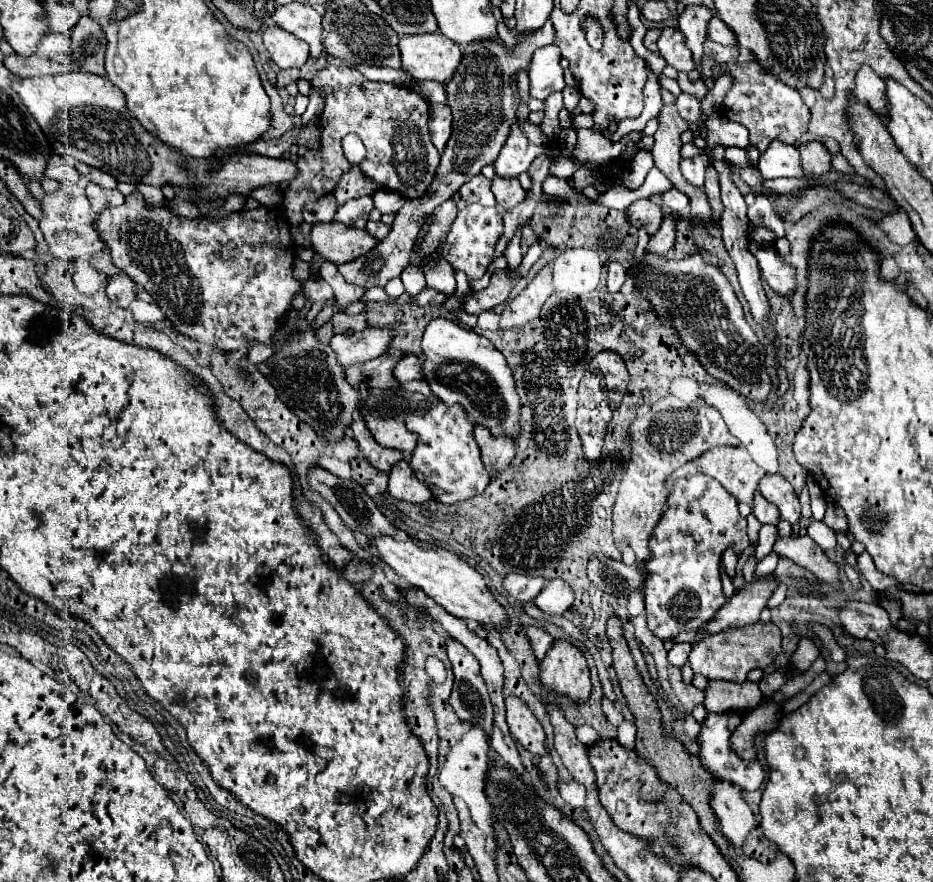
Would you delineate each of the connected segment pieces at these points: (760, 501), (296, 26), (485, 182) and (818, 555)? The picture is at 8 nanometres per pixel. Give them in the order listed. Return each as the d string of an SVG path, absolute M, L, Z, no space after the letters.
M758 492L754 496L754 516L762 522L762 524L772 524L776 526L780 522L780 512L776 510L776 506L772 506L770 502L766 502Z
M298 2L280 6L272 14L272 20L280 28L290 30L294 36L304 40L310 46L310 58L318 58L322 54L322 18L312 6Z
M482 174L474 176L472 180L468 180L458 192L462 196L462 200L466 200L468 204L482 204L482 206L496 206L494 194L490 190L492 182L488 178L484 178Z
M808 536L778 538L772 548L780 558L788 558L806 570L814 572L820 582L834 584L838 578L838 566L826 558L826 554Z

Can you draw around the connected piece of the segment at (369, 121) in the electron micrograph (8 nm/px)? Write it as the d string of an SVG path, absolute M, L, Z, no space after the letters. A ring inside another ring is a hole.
M328 66L318 70L312 78L312 90L322 94L324 110L318 116L322 130L320 148L308 150L298 162L300 178L288 184L284 194L284 214L292 226L302 224L302 208L334 192L336 184L350 170L350 164L342 152L342 138L356 134L366 146L366 158L360 162L360 172L376 184L398 192L402 198L422 198L440 166L440 154L434 148L428 132L428 102L420 94L404 86L386 82L372 82L358 70L348 66ZM330 86L332 92L324 92Z

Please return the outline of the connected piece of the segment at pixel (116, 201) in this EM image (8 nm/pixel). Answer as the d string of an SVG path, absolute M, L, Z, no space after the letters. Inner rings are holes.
M88 184L86 186L86 196L88 196L94 212L124 204L124 196L116 188L108 190L108 188L102 188L102 186L96 186L96 184Z

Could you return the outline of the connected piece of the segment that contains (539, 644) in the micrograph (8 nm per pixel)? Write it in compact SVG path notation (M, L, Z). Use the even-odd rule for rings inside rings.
M530 626L530 628L526 630L526 634L528 634L528 638L530 638L532 652L534 652L536 660L538 660L538 662L542 662L542 660L544 660L544 656L546 656L546 652L552 648L554 638L552 638L550 634L546 634L544 630L534 628L534 626Z

